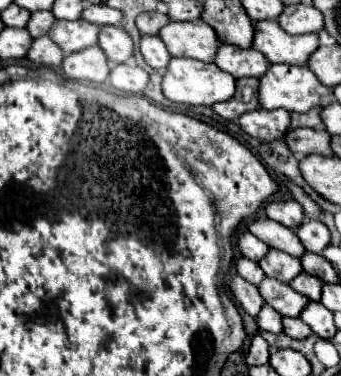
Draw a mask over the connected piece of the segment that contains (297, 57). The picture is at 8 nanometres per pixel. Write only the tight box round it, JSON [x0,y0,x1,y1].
[253,20,319,64]

